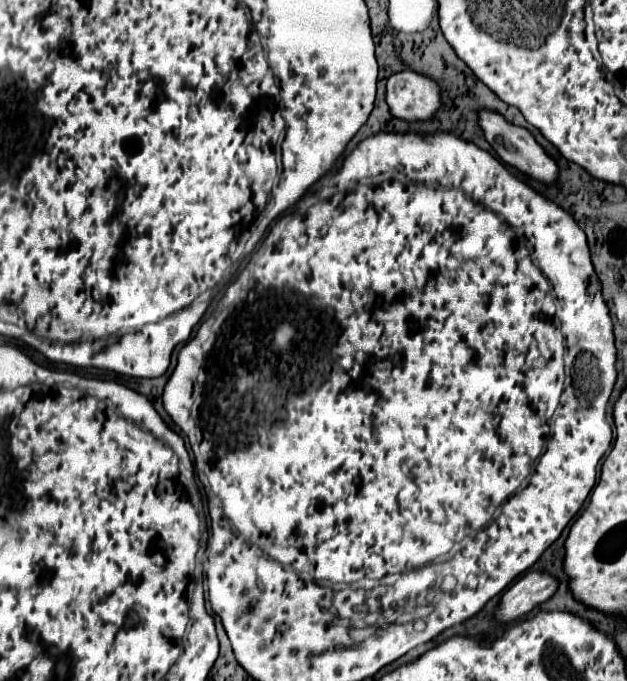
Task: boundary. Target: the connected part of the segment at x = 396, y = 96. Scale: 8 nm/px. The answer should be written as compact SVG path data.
M403 70L387 80L387 104L391 114L403 120L433 118L441 106L439 86L431 78Z

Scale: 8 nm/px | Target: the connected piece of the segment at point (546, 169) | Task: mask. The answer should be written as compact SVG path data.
M481 110L481 112L479 112L479 126L481 126L483 132L485 132L485 140L493 146L493 150L497 152L497 156L499 156L503 162L515 166L517 170L533 176L533 178L539 180L539 182L547 182L547 184L549 184L549 182L555 182L555 178L557 178L557 172L555 172L555 170L557 170L557 164L555 164L555 162L545 154L545 150L535 142L535 138L531 136L529 130L507 122L501 114L495 114L493 110Z

